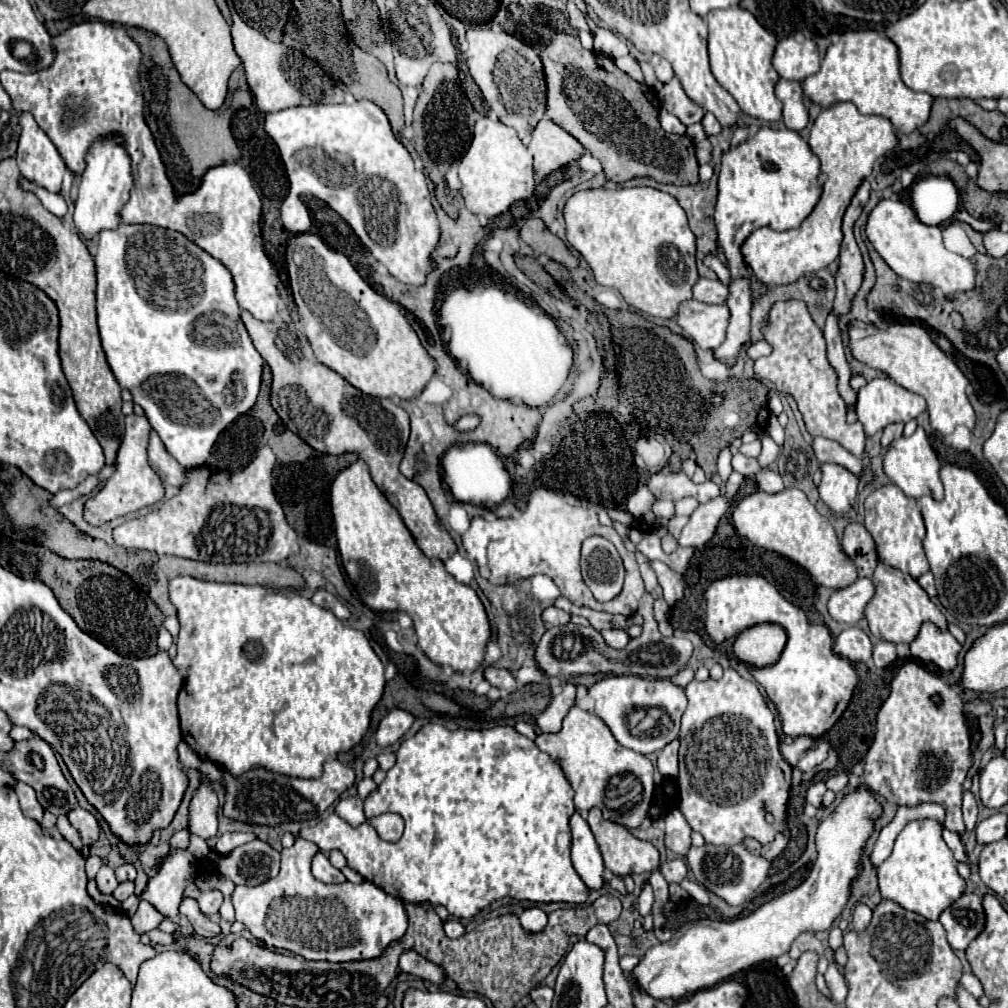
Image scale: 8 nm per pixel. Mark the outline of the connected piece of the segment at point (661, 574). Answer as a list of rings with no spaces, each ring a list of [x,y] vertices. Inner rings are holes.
[[[650,563],[654,569],[660,587],[664,589],[664,599],[668,605],[674,605],[684,597],[684,579],[680,573],[672,571],[666,563]]]

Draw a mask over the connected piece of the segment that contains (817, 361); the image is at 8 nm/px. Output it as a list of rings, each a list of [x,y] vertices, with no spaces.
[[[778,301],[768,313],[768,323],[762,327],[764,339],[772,345],[772,353],[754,363],[758,379],[772,381],[784,395],[792,395],[804,417],[806,429],[814,437],[826,437],[842,443],[850,453],[862,457],[864,431],[860,423],[846,423],[846,403],[838,393],[838,375],[826,357],[826,341],[822,329],[812,321],[804,301]]]

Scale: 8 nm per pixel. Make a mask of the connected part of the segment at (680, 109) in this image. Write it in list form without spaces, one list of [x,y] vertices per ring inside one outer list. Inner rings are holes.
[[[672,77],[658,93],[658,99],[662,103],[662,107],[670,113],[674,113],[684,125],[692,125],[692,123],[700,123],[704,117],[704,109],[700,105],[696,105],[682,89],[680,81],[676,77]]]

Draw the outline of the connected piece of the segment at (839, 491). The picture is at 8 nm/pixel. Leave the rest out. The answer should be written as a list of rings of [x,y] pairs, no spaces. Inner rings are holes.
[[[824,463],[824,477],[820,481],[820,499],[836,513],[846,515],[858,495],[858,477],[834,463]]]

